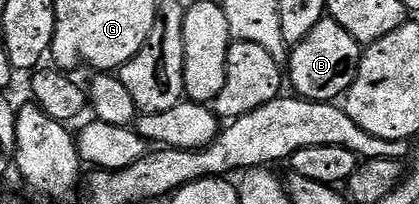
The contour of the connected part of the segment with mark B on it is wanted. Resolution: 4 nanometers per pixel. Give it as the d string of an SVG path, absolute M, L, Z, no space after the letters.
M325 16L314 25L313 31L308 36L291 47L286 61L287 81L288 78L292 81L292 86L296 89L293 91L301 98L308 98L311 102L332 102L339 99L336 98L339 94L340 97L347 95L349 88L352 87L352 82L356 79L356 73L360 67L361 53L361 43L356 42L354 36L350 36L350 32L346 32L346 28L342 28L342 24Z

